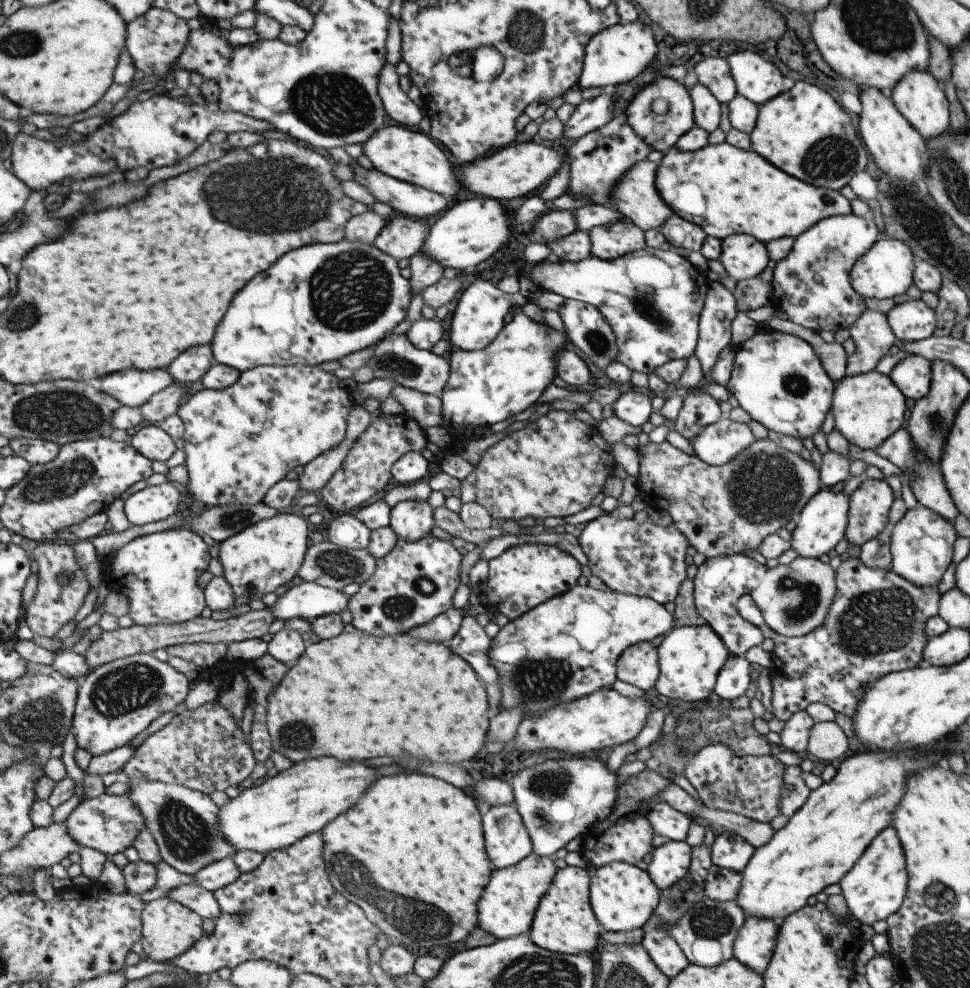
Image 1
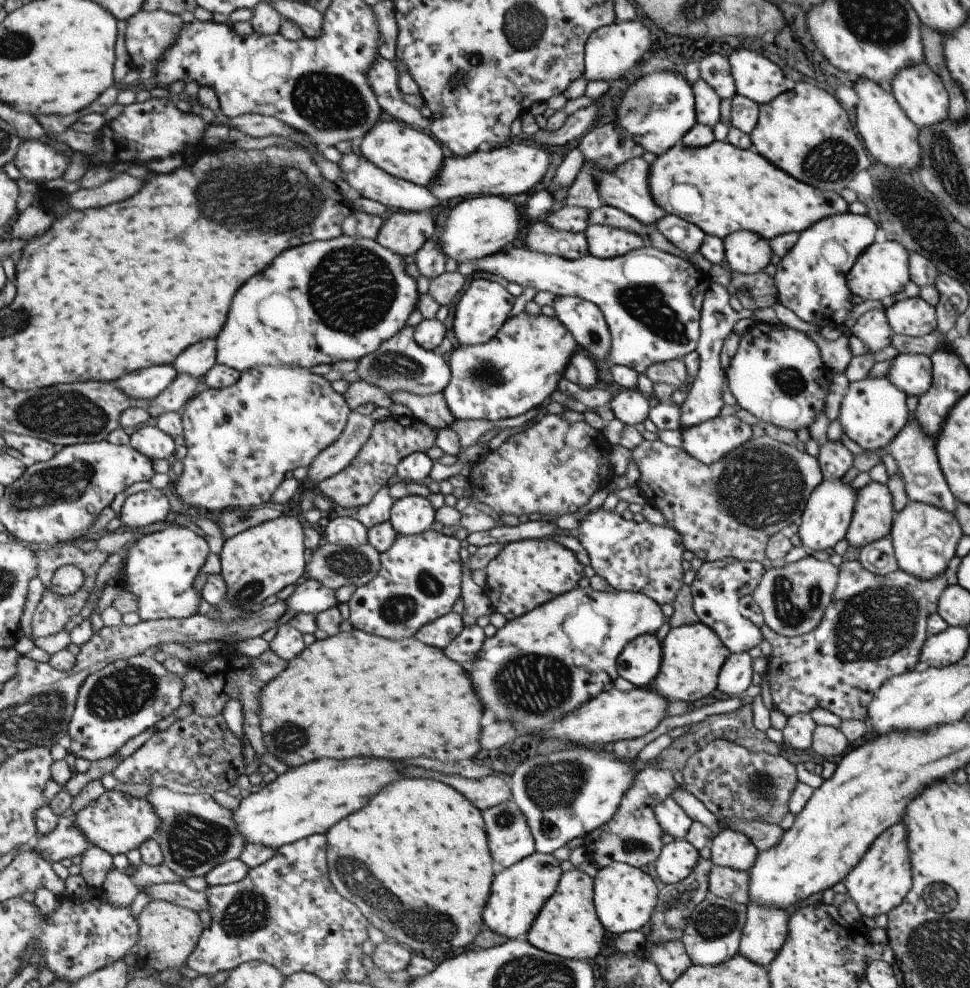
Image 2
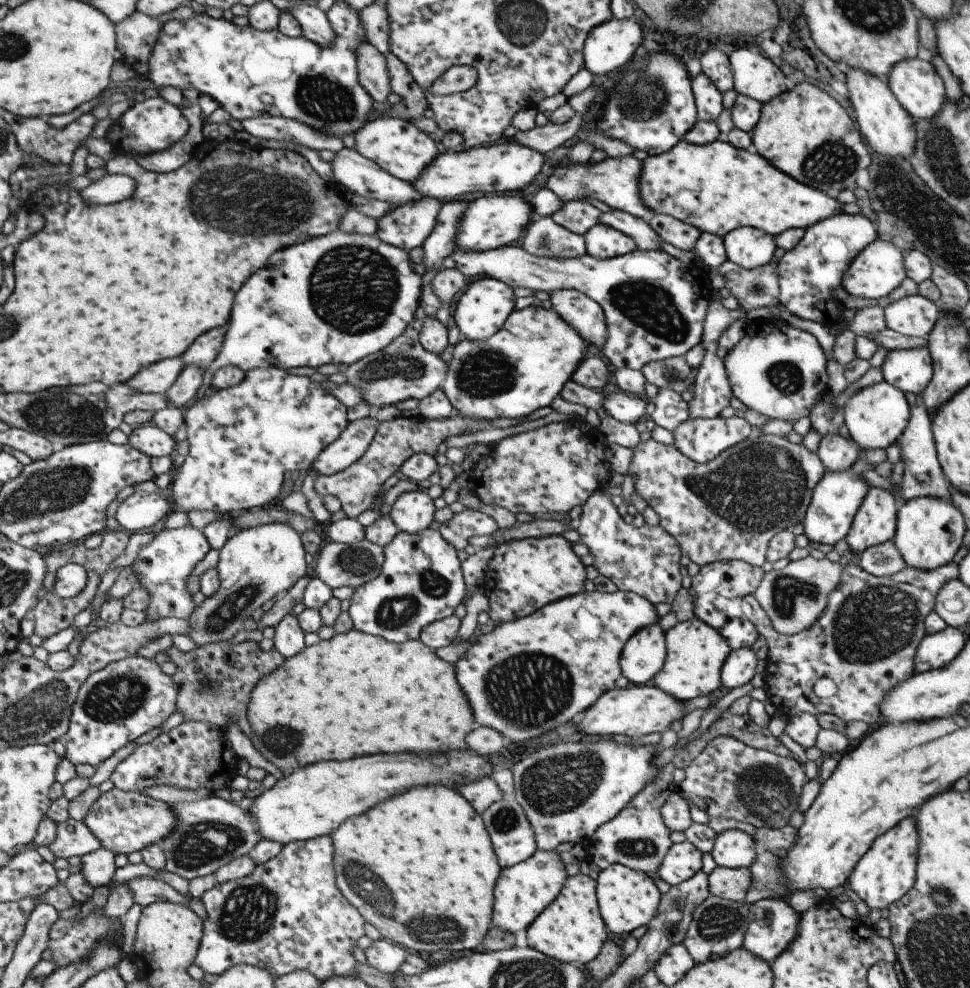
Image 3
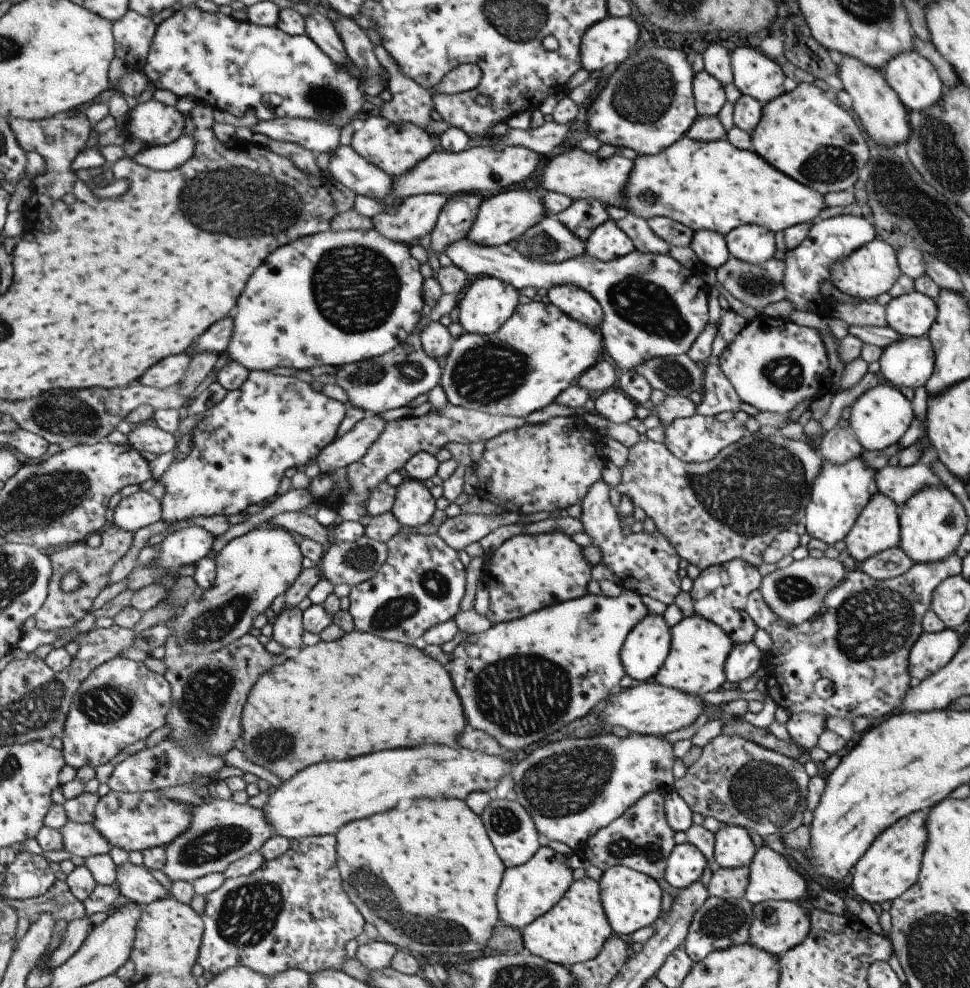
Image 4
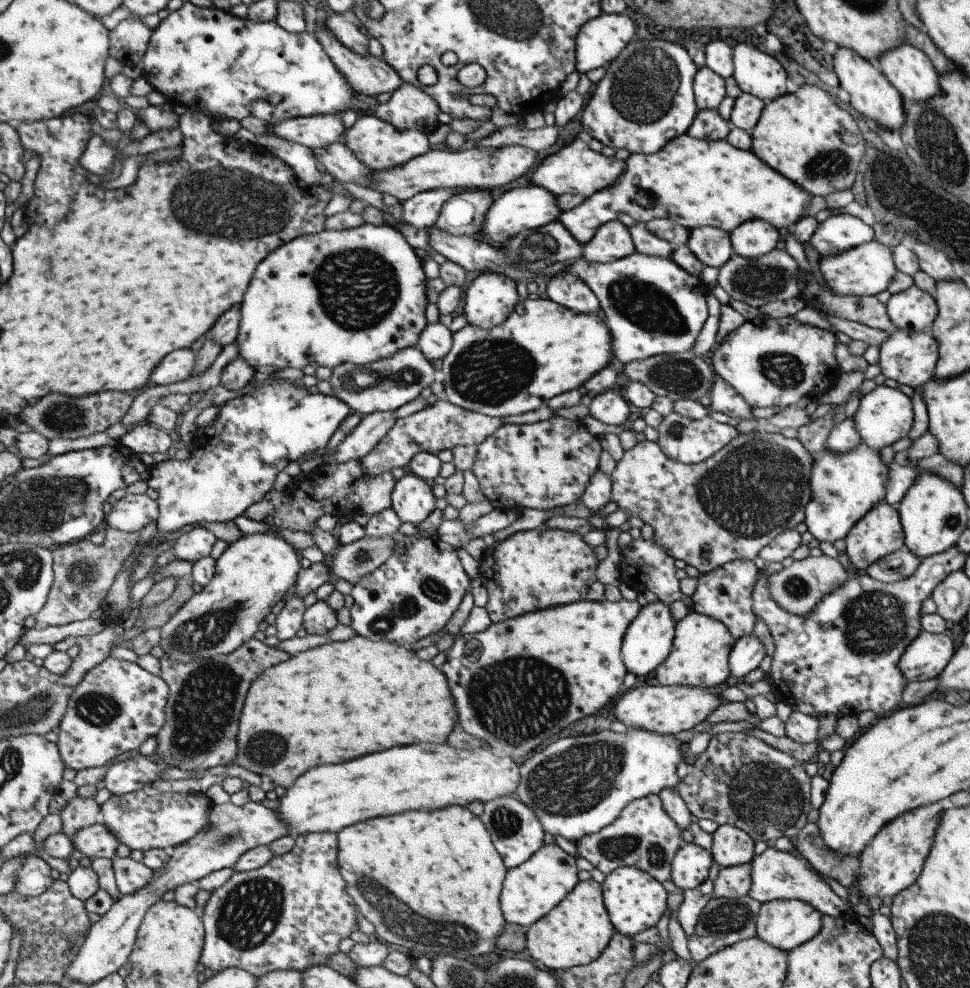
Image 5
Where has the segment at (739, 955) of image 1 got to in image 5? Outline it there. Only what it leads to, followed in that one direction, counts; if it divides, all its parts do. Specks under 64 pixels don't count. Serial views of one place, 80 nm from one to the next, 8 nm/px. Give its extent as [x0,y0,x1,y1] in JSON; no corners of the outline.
[755,899,823,952]

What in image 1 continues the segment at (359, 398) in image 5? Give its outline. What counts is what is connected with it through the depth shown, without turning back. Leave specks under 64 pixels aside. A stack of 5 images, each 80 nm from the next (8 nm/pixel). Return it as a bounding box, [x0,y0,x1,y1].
[368,334,451,396]

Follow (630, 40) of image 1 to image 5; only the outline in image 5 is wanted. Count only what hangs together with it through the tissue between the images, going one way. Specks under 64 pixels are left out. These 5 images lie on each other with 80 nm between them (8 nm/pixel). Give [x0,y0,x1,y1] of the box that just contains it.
[576,13,635,73]

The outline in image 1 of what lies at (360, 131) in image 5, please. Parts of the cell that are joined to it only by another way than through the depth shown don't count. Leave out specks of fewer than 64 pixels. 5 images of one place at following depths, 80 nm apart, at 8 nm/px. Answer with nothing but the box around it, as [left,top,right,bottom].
[365,124,459,197]

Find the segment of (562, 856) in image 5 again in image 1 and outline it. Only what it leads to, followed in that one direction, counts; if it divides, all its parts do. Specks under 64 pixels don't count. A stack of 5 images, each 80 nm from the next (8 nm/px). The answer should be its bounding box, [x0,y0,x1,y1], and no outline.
[479,852,558,939]

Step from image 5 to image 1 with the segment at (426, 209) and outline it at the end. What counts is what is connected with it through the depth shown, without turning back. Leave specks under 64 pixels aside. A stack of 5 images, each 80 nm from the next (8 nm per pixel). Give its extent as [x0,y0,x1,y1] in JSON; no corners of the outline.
[374,216,430,261]

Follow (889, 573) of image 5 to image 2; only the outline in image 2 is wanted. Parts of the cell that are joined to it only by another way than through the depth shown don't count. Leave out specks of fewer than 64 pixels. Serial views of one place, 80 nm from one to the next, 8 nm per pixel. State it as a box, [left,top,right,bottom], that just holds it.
[857,535,899,575]

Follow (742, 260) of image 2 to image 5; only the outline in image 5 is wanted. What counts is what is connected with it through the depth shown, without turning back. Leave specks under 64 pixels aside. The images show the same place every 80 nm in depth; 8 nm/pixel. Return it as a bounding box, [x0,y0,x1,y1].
[730,219,778,258]

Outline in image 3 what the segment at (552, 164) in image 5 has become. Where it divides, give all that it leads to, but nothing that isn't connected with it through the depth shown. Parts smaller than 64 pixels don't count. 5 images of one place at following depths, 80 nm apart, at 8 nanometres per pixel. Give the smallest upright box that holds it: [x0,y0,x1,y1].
[544,155,654,222]

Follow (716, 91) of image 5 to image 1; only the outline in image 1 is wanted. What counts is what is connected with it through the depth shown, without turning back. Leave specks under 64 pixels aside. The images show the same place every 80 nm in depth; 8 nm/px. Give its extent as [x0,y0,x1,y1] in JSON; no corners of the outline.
[688,82,721,134]

